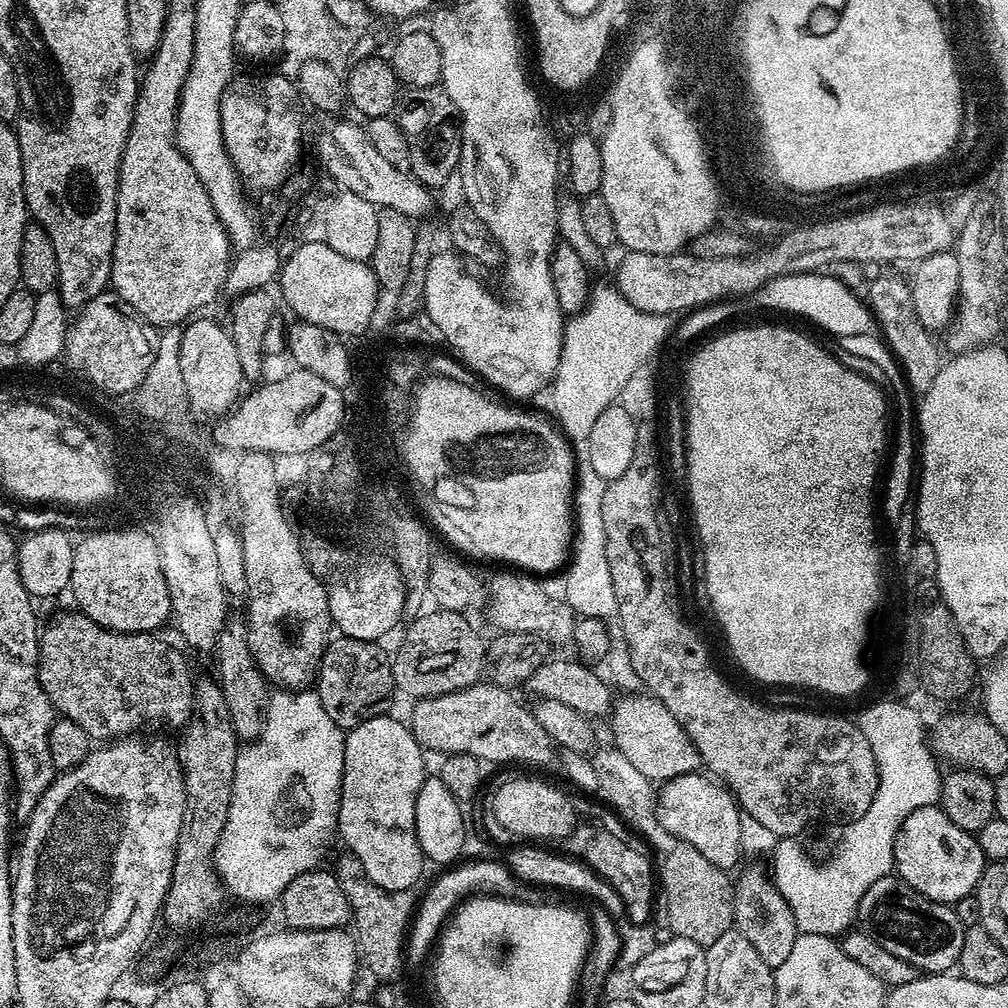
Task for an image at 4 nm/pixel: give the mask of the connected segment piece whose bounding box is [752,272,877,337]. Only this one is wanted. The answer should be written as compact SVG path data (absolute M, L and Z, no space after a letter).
M796 272L784 275L764 283L752 294L752 300L760 308L788 312L795 316L797 312L808 312L808 316L816 316L828 328L836 328L841 336L870 335L877 331L876 320L872 316L867 303L860 299L847 286L824 272Z

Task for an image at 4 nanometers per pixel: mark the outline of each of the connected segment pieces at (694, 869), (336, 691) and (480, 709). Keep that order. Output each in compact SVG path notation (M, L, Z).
M673 843L673 848L658 864L658 890L664 896L663 908L667 912L668 925L673 936L690 938L690 942L710 945L727 931L734 928L735 902L734 884L728 881L729 873L714 866L710 858L705 858L694 846Z
M340 636L333 639L325 650L324 657L320 660L320 670L316 673L314 691L320 695L326 714L334 718L339 728L345 730L357 728L362 722L389 711L388 699L394 696L392 662L389 653L384 653L380 647L379 643L370 640L355 640L349 636Z
M477 682L450 694L417 699L410 719L414 738L429 753L468 752L489 765L512 764L515 760L520 764L548 764L556 760L553 738L538 726L535 711L523 708L511 695L509 689L491 682Z

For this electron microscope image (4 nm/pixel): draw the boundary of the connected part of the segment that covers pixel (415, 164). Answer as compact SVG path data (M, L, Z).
M443 87L404 88L397 95L394 119L408 147L408 168L411 175L429 190L437 190L457 175L460 167L460 125L454 102Z

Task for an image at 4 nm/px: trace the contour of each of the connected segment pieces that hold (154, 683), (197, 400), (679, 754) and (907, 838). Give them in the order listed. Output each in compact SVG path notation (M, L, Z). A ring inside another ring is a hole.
M71 611L40 632L40 681L53 709L63 719L82 726L96 742L128 738L139 733L136 732L139 728L148 728L151 724L183 729L192 717L194 687L194 675L188 669L187 658L174 645L167 644L160 634L112 632L95 624L83 612Z
M192 318L183 325L179 365L186 386L188 403L197 413L205 412L211 418L220 418L232 411L246 388L242 362L234 350L231 331L212 320Z
M624 694L615 701L610 713L612 741L627 761L648 780L663 782L697 771L701 767L700 755L686 730L666 710L666 706L651 694Z
M926 802L910 813L894 838L895 875L920 896L939 904L955 906L962 898L973 895L985 867L979 839L954 826L954 822L950 822L950 818L946 818L946 814L932 802Z

